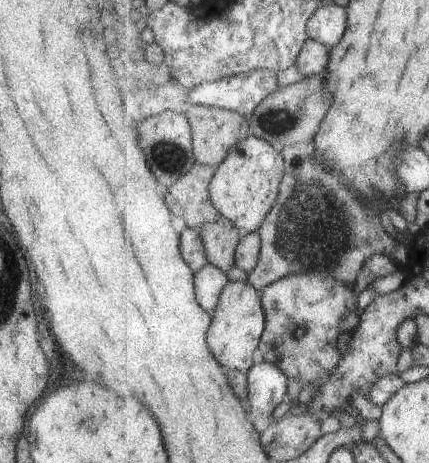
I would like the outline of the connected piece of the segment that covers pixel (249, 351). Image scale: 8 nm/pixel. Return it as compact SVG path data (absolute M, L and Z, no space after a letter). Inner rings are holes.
M247 280L230 281L222 291L221 299L210 328L210 348L214 356L230 370L248 372L259 357L258 347L267 325L262 292Z

